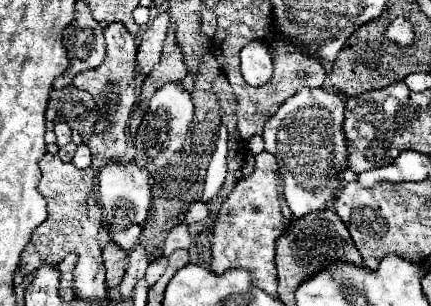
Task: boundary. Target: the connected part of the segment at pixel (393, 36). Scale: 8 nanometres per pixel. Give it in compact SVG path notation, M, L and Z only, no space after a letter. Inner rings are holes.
M396 17L386 29L386 37L400 47L410 47L410 43L414 41L414 31L412 31L410 21L402 19L402 17Z

